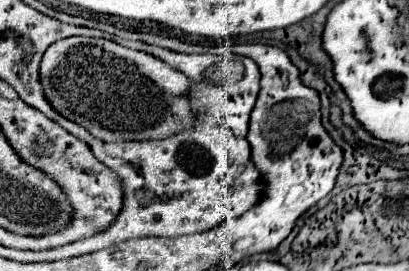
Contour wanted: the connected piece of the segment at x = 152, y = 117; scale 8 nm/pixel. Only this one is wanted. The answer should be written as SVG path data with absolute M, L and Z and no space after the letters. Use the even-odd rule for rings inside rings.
M69 37L53 43L41 61L41 83L53 109L57 109L63 117L69 117L71 121L87 127L103 141L141 141L169 137L177 131L183 131L185 127L191 127L195 121L193 109L189 105L191 81L183 73L171 69L157 57L121 47L109 39Z

